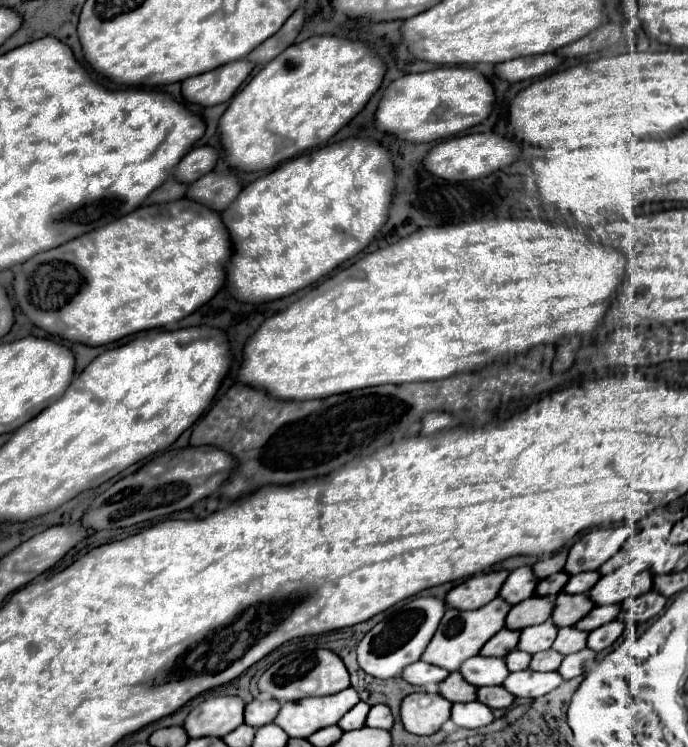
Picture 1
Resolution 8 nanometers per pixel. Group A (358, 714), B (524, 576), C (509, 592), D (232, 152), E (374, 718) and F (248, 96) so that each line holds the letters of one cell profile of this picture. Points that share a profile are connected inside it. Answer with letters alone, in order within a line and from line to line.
A
B C
D F
E

